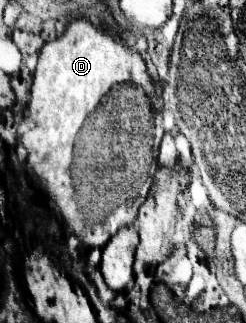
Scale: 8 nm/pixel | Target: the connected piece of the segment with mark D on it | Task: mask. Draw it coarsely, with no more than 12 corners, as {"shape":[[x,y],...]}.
{"shape":[[72,21],[44,43],[16,155],[86,249],[134,223],[148,181],[88,223],[74,139],[112,87],[154,87],[140,53]]}

